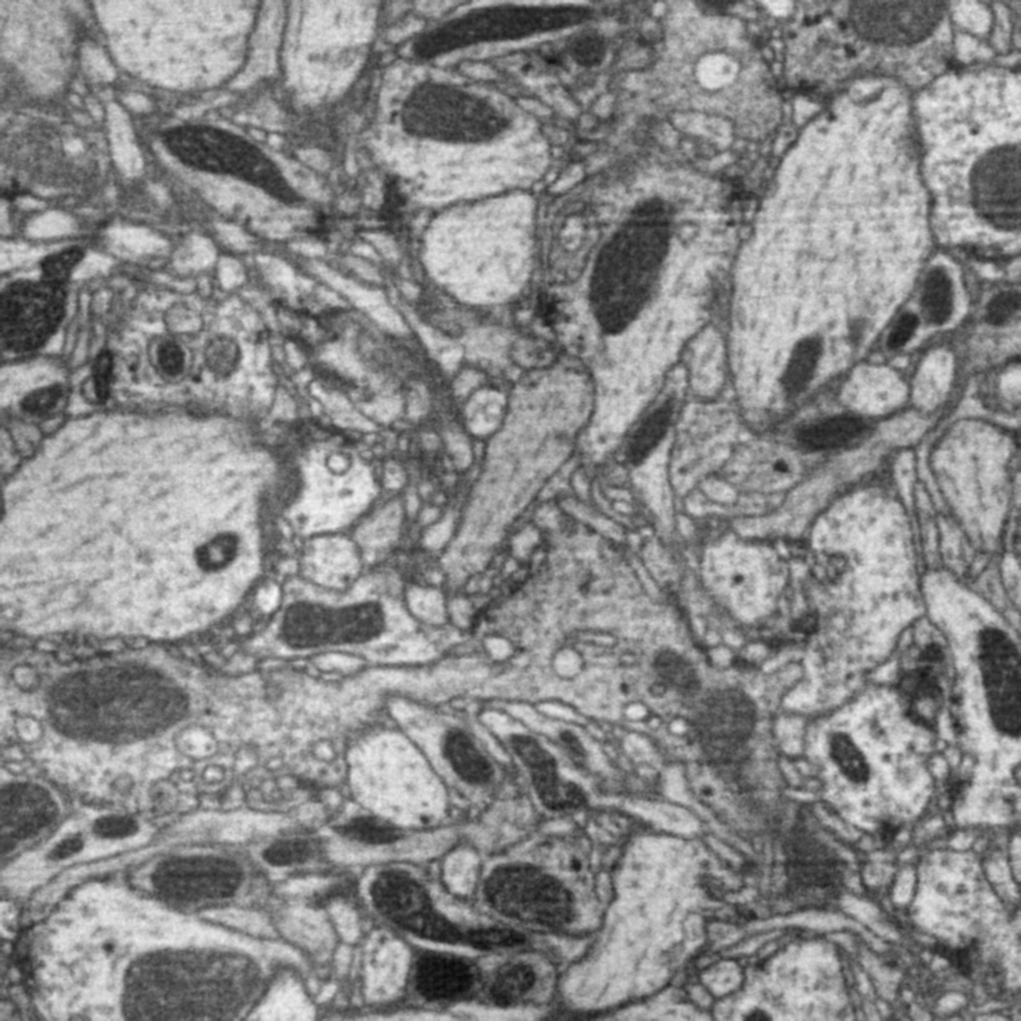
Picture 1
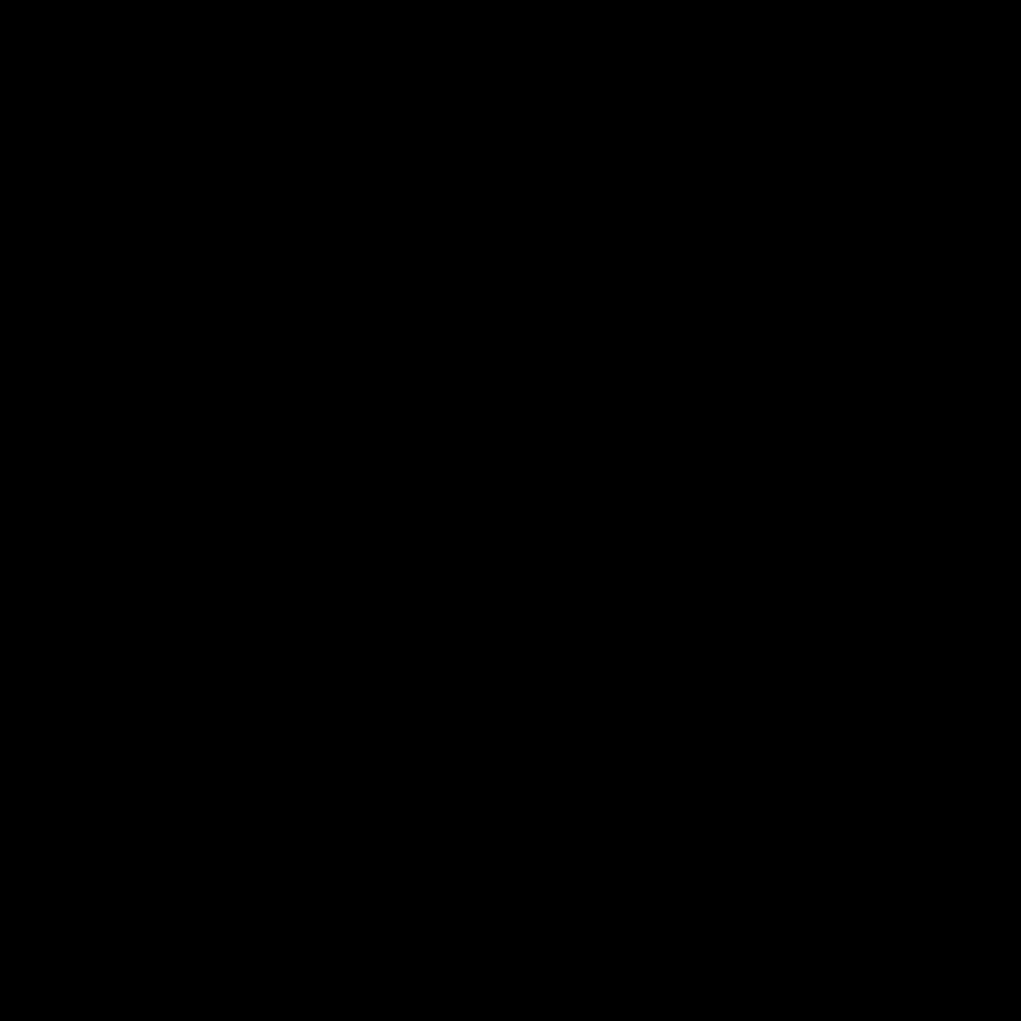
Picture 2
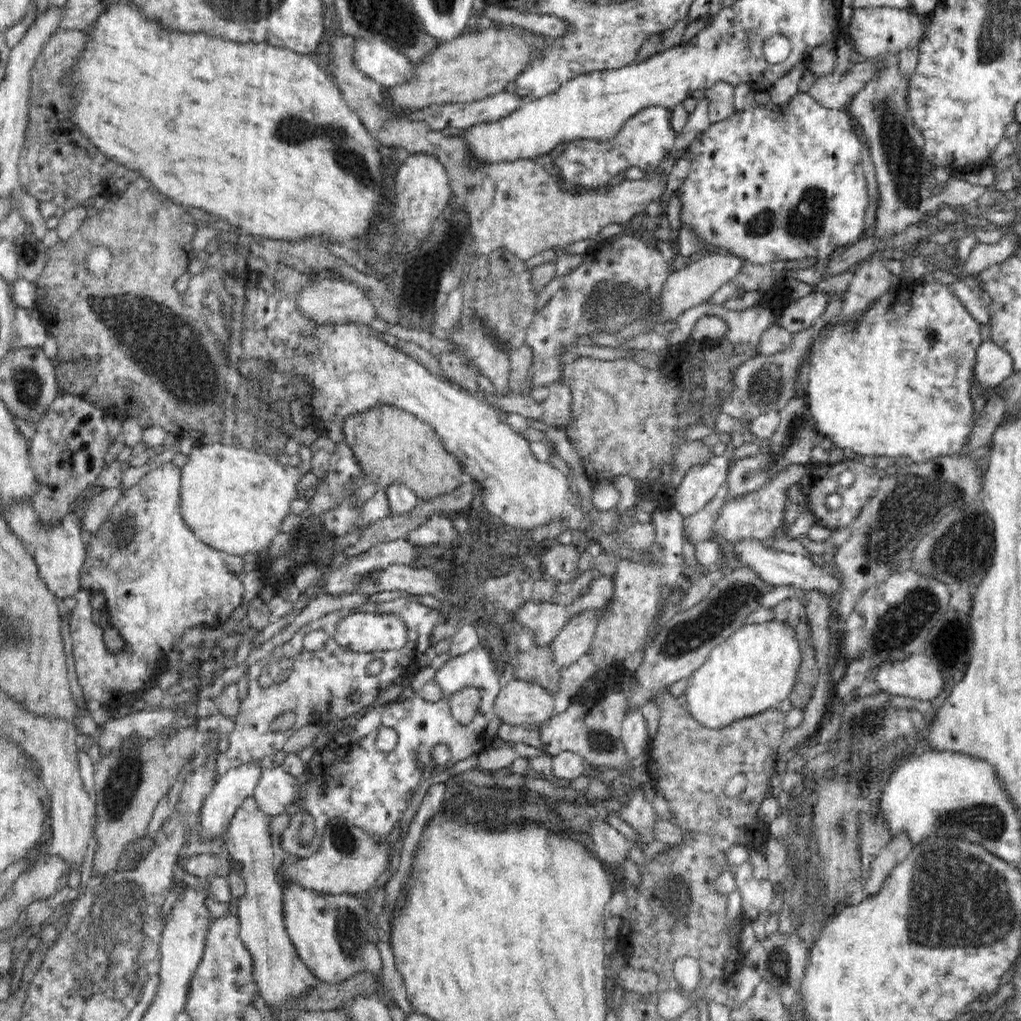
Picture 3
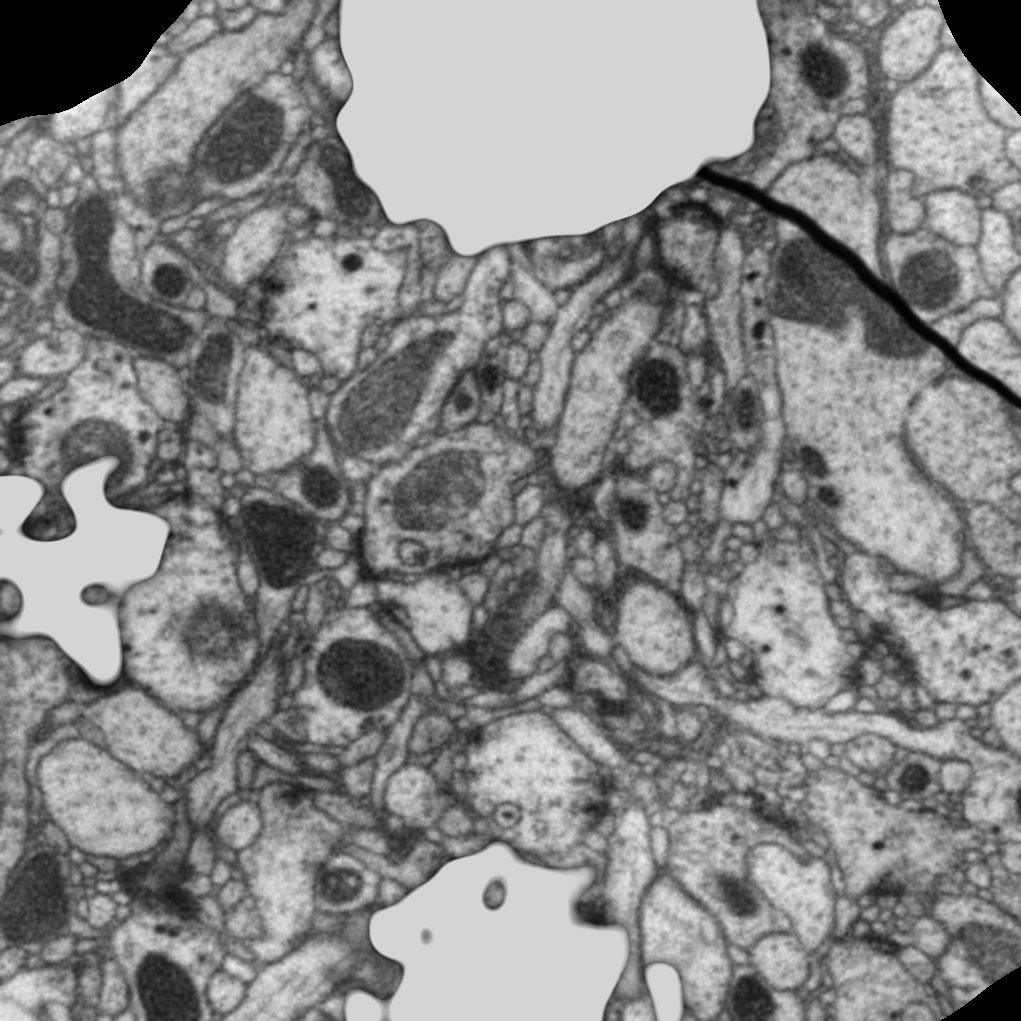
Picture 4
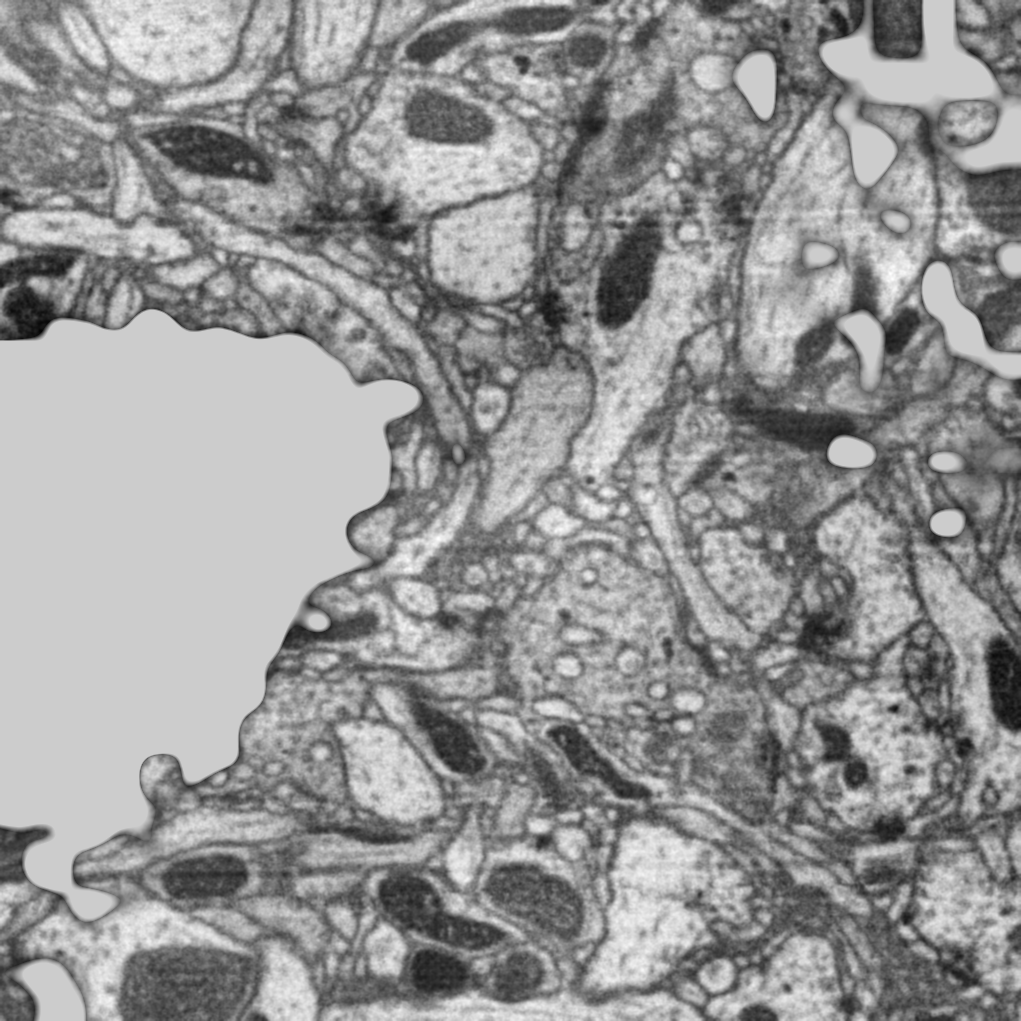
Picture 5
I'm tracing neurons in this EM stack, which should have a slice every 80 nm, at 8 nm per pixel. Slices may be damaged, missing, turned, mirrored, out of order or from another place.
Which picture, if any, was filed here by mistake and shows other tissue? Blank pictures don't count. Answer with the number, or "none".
4

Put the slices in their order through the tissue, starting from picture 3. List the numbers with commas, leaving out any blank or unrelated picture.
3, 5, 1

